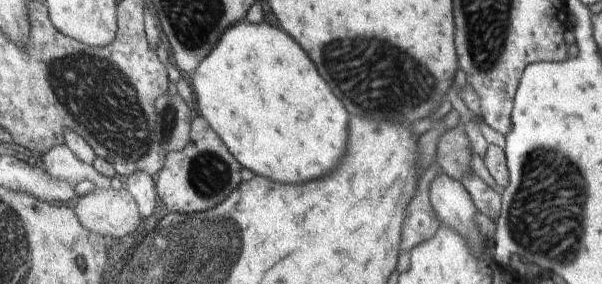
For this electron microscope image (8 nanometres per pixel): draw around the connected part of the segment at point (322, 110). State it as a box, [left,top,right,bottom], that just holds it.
[190,19,350,184]

